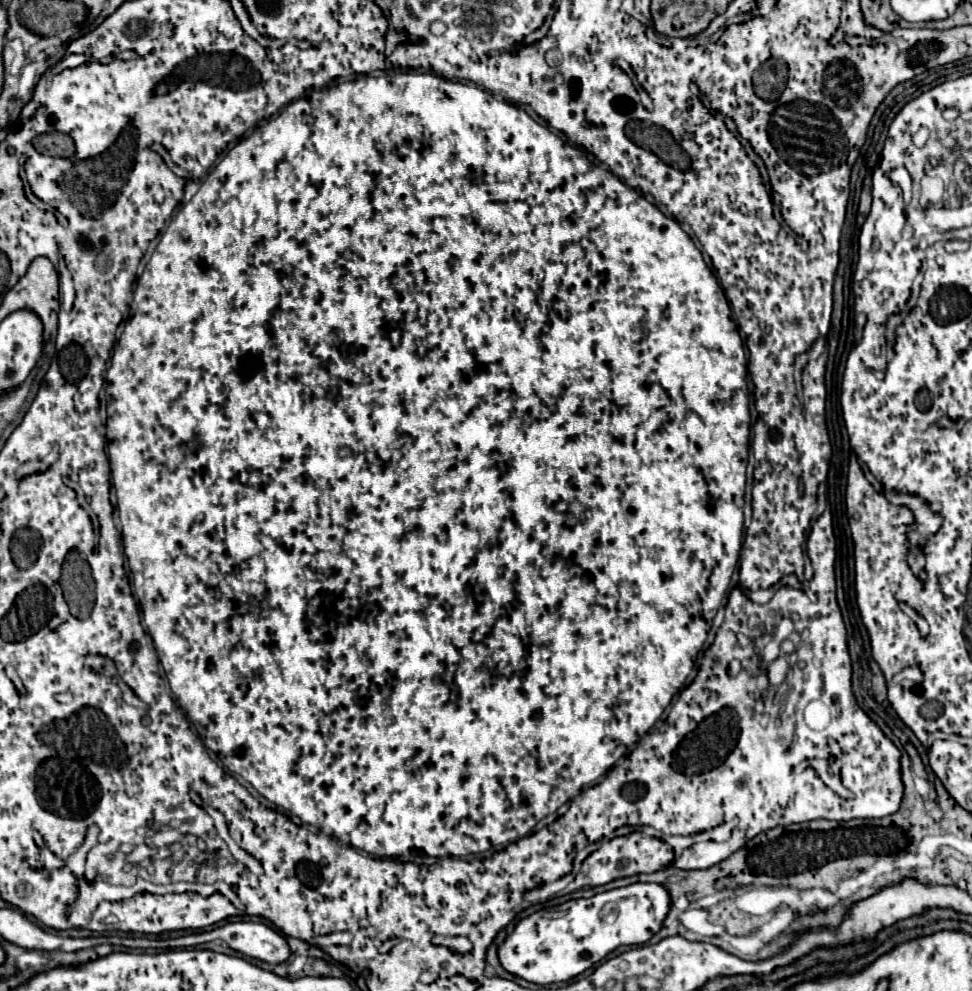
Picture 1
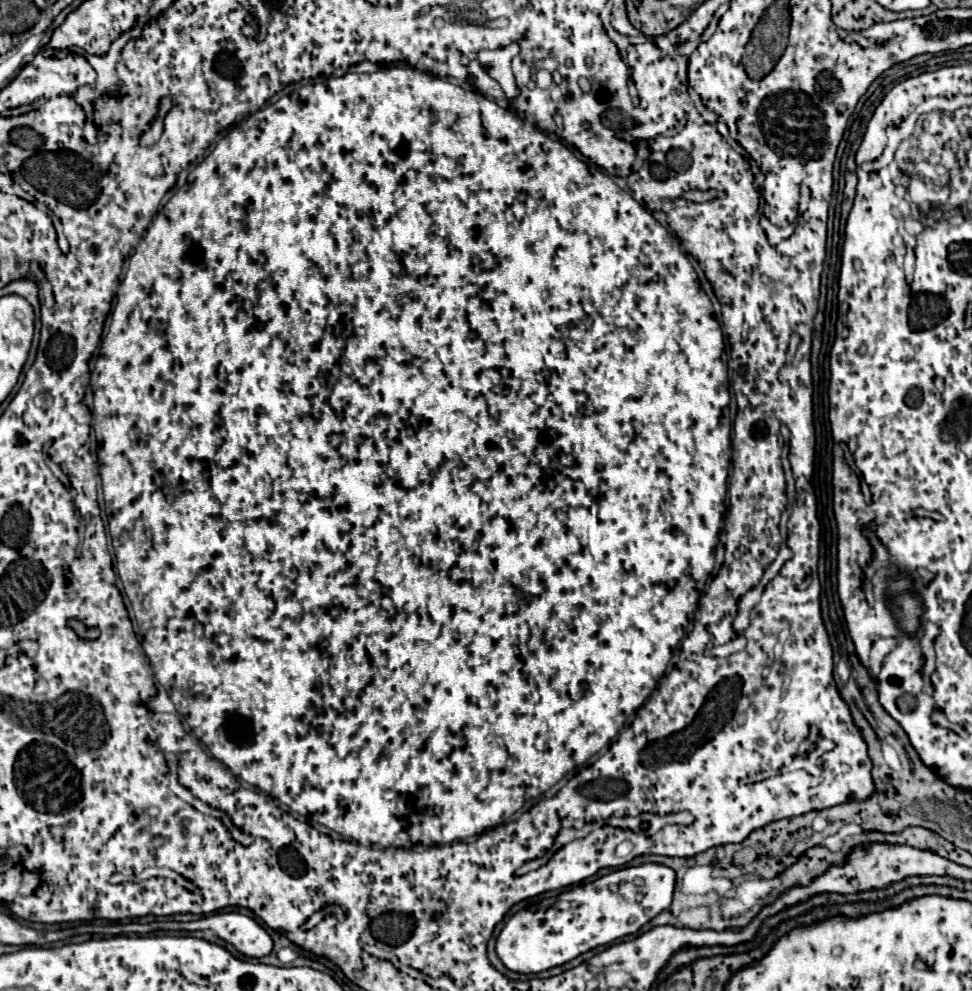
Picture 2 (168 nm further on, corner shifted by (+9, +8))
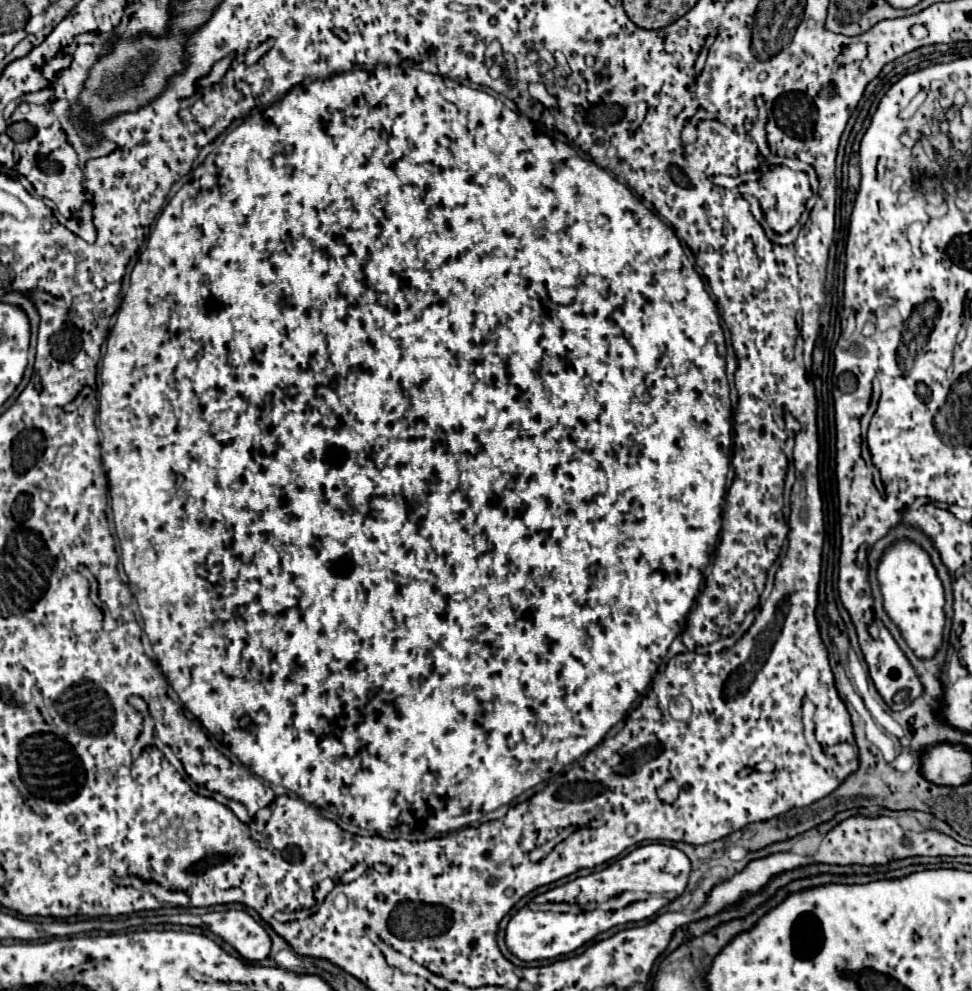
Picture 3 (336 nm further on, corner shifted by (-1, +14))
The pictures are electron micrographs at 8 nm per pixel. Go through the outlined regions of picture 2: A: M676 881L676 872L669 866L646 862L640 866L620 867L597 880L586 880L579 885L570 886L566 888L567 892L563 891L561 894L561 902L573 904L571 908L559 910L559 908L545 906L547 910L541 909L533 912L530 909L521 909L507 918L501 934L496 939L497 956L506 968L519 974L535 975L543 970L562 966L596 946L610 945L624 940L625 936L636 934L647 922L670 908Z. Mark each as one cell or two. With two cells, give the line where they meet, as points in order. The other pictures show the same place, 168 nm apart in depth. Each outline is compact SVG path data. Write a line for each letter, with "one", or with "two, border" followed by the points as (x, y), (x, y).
A: one

